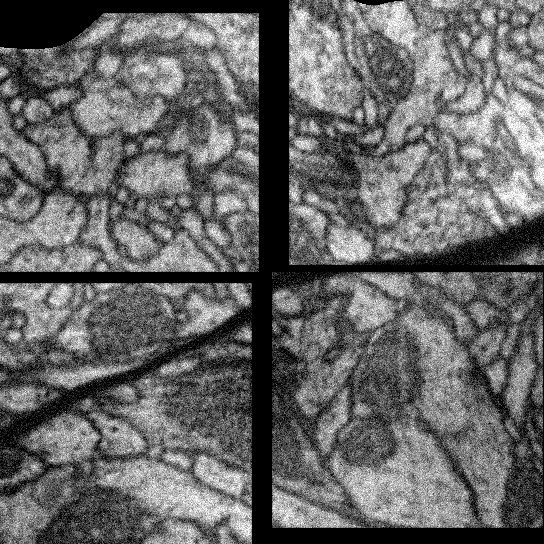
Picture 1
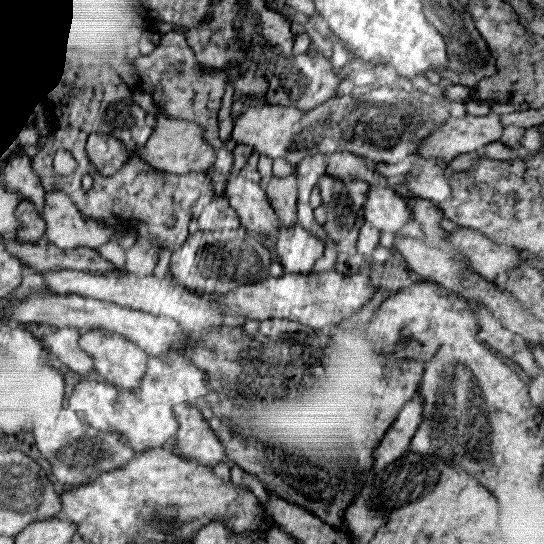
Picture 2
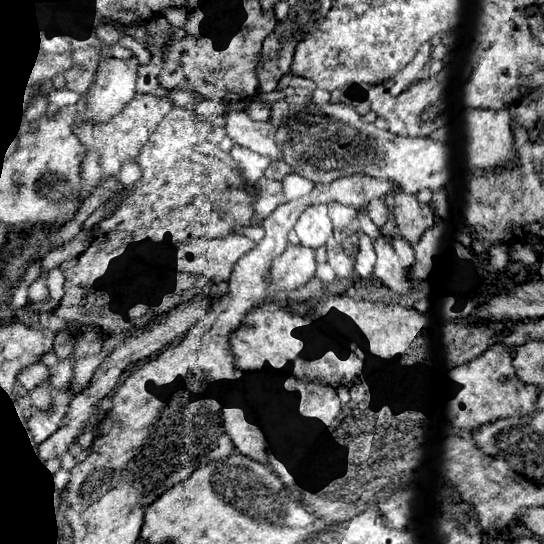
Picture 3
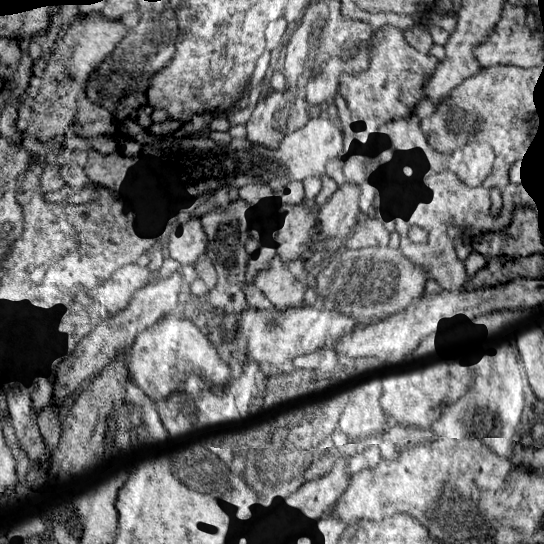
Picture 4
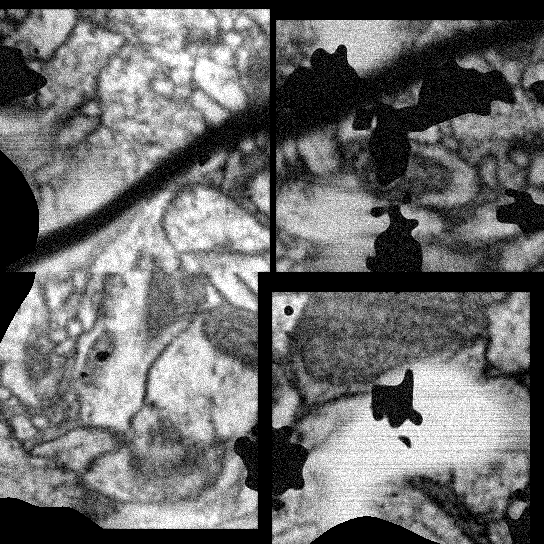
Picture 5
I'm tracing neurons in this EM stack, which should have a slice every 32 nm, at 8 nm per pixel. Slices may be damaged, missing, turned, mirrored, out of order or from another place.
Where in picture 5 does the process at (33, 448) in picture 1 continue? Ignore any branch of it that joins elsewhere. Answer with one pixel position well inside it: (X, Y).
(522, 334)

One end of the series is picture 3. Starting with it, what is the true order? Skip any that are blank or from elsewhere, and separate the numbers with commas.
3, 5, 2, 4, 1

